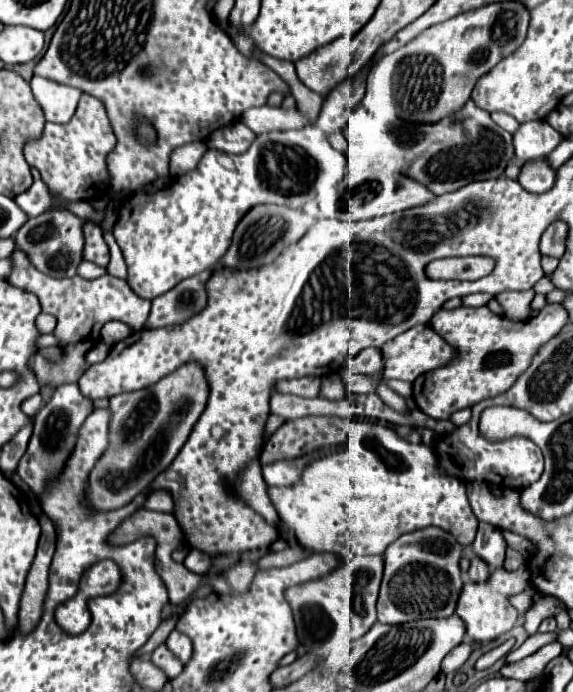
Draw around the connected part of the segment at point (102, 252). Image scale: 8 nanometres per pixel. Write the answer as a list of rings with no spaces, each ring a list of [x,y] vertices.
[[[93,222],[83,224],[83,234],[85,234],[85,248],[83,248],[83,260],[89,260],[97,266],[107,266],[109,264],[109,248],[103,240],[101,228]]]

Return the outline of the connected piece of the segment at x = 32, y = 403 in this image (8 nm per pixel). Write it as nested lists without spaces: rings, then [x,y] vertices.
[[[39,394],[27,398],[27,400],[21,404],[21,410],[23,410],[27,416],[35,416],[39,408],[41,408],[41,396],[39,396]]]

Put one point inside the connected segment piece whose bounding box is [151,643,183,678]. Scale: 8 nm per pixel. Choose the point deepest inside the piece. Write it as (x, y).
(163, 657)

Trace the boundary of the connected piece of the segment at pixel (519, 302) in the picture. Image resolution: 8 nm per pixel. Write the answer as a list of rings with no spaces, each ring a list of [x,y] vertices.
[[[535,290],[525,292],[501,292],[497,296],[499,306],[503,308],[503,316],[509,320],[529,320],[533,316],[533,302]]]

